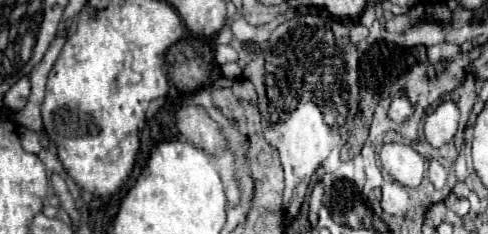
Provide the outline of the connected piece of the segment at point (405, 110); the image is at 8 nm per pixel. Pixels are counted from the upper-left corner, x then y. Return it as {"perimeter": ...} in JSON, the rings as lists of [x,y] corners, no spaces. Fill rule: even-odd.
{"perimeter":[[[397,96],[397,98],[393,100],[391,108],[389,108],[389,116],[391,116],[395,122],[407,120],[407,118],[411,116],[411,112],[413,112],[413,106],[411,106],[411,102],[409,102],[405,96]]]}

